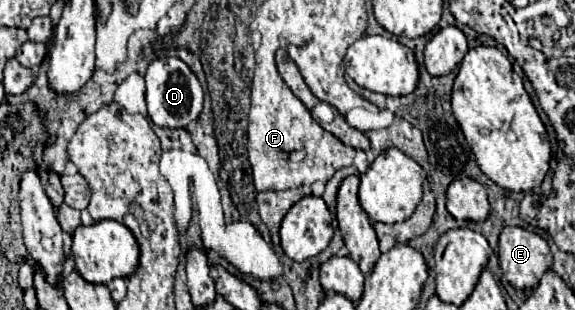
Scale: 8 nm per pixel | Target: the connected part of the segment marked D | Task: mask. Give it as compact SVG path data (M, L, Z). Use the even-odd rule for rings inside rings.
M177 56L169 58L155 58L147 72L147 110L149 118L161 128L187 128L189 122L197 120L203 108L203 88L191 68Z

